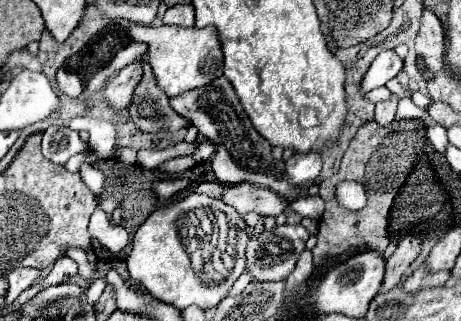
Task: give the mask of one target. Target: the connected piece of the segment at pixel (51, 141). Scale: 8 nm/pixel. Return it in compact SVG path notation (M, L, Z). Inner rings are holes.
M50 126L44 132L42 154L46 156L46 160L50 160L56 166L66 164L66 160L76 156L76 154L84 154L80 174L90 172L90 154L92 154L92 150L90 150L88 142L84 142L78 136L78 132L66 128L66 126Z

